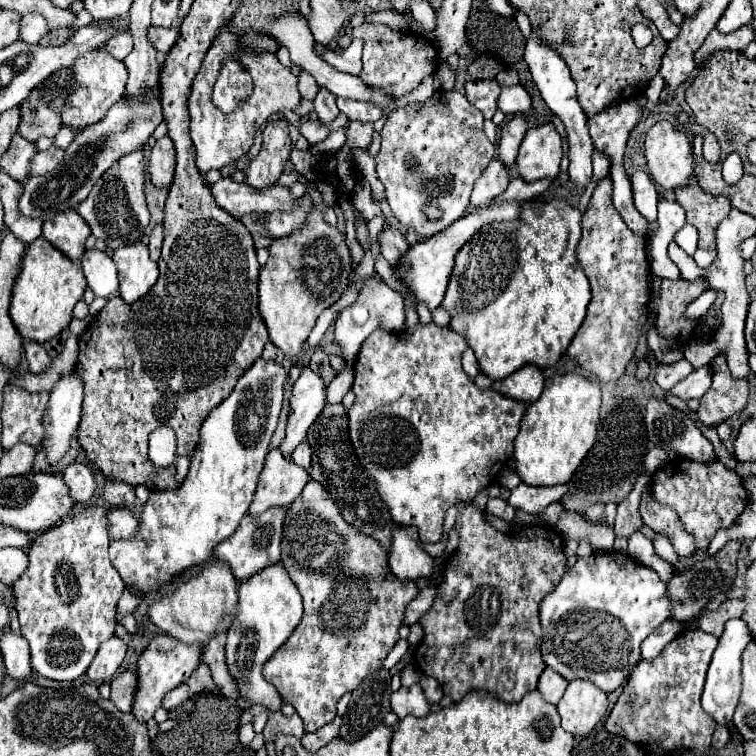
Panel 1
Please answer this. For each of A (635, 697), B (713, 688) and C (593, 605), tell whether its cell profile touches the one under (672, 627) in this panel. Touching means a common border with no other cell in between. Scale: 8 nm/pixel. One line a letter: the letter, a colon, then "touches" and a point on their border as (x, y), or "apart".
A: touches (662, 648)
B: apart
C: touches (648, 635)

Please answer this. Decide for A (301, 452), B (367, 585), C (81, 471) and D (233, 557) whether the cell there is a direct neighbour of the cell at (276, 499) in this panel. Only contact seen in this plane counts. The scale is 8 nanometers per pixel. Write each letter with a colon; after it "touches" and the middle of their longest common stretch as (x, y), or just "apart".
A: touches (299, 465)
B: touches (300, 493)
C: apart
D: touches (266, 510)

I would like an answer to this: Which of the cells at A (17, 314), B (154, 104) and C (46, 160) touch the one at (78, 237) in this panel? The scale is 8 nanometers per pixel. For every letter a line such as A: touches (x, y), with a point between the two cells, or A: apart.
A: touches (59, 249)
B: touches (59, 212)
C: apart

